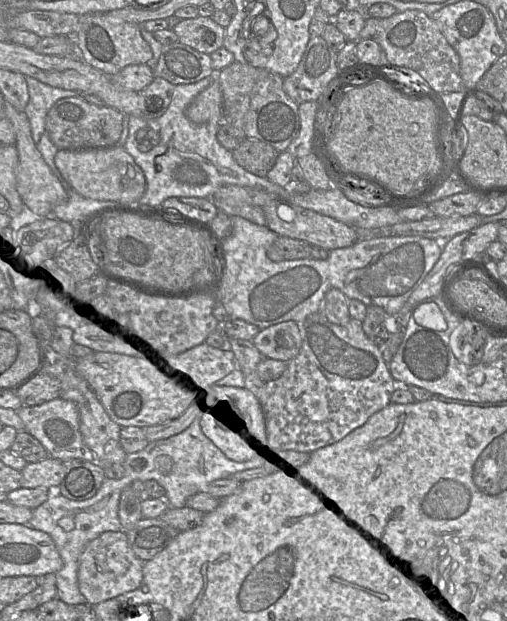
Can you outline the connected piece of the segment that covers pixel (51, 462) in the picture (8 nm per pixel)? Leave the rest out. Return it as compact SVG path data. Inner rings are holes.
M48 457L40 462L26 464L21 470L21 487L44 487L55 491L62 478L62 461Z

